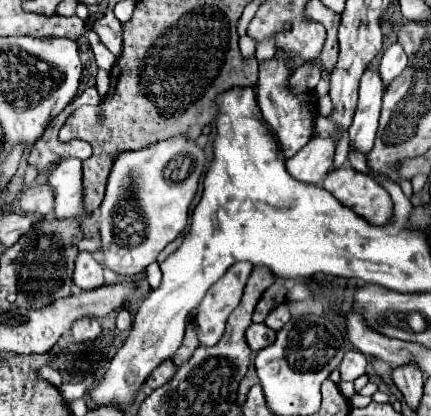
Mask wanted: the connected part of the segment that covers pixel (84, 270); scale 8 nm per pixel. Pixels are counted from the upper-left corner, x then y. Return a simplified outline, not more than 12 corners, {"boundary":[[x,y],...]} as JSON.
{"boundary":[[78,253],[74,283],[84,291],[104,285],[102,265]]}

